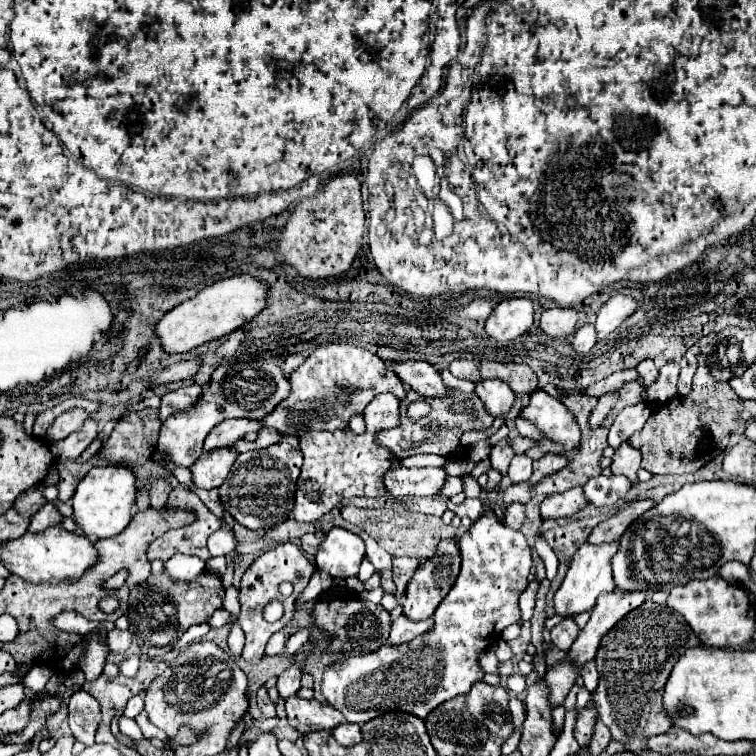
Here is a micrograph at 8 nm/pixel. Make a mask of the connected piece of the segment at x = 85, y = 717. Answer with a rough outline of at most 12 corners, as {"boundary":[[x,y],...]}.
{"boundary":[[80,690],[70,698],[70,730],[92,746],[100,706]]}

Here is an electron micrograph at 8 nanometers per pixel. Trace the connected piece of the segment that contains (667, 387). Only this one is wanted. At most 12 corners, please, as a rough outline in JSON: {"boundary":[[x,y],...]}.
{"boundary":[[668,362],[646,390],[650,402],[664,404],[676,396],[680,364]]}

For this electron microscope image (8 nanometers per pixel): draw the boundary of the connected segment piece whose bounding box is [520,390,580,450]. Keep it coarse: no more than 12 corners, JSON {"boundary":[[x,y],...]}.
{"boundary":[[544,390],[530,396],[520,416],[544,436],[574,450],[580,426],[572,412]]}

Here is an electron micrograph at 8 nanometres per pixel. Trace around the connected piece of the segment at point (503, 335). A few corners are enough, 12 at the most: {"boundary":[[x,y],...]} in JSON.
{"boundary":[[530,298],[502,300],[486,332],[514,340],[534,324]]}

